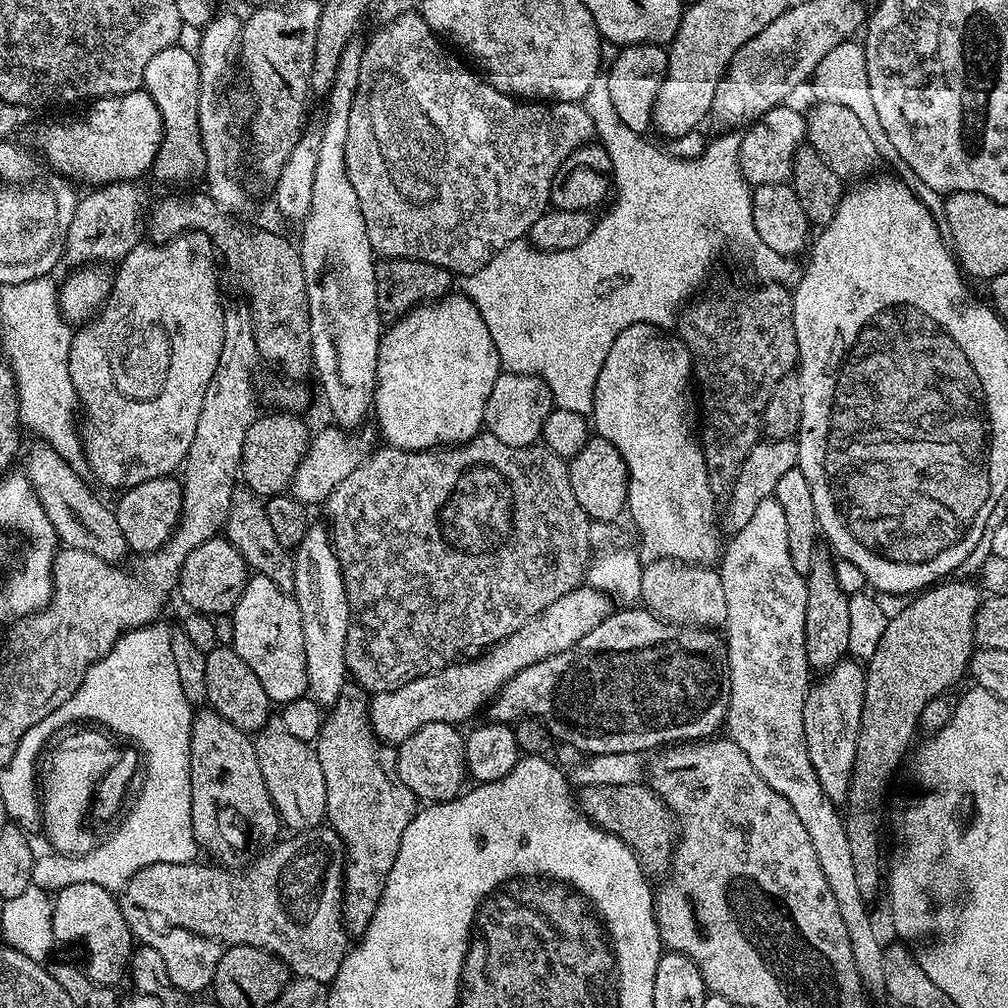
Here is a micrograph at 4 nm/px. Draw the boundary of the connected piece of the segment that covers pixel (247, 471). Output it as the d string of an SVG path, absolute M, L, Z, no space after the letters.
M272 410L269 416L257 415L256 421L246 430L246 442L242 442L242 458L240 459L239 479L244 480L243 487L247 491L260 498L281 495L291 485L294 474L302 462L302 458L308 450L310 431L306 425L300 421L299 415L283 410Z

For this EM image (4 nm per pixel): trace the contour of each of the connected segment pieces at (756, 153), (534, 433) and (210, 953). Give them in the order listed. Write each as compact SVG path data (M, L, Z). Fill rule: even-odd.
M781 106L771 108L759 120L747 125L746 131L740 136L740 173L749 185L759 186L761 184L787 184L792 178L792 167L794 166L794 154L805 143L808 134L808 121L803 111L796 108Z
M504 370L494 380L494 390L490 390L484 411L484 428L487 435L498 438L498 442L506 442L506 446L535 444L541 439L544 423L553 407L552 395L544 380Z
M128 904L128 912L123 916L133 937L141 945L150 946L160 954L163 960L162 972L173 985L170 986L186 996L207 991L211 987L214 970L225 948L248 943L248 940L224 940L224 936L204 936L204 932L196 932L196 928L188 928L188 924L176 924L176 920L168 920L164 912L152 912L152 908L140 908L140 904ZM202 947L214 949L202 950Z

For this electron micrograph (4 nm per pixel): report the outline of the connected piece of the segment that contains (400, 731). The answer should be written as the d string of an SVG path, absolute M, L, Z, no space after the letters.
M591 586L575 588L570 594L564 594L562 598L558 598L558 602L546 606L546 610L542 610L542 614L538 614L533 620L526 622L518 630L514 630L514 634L510 634L505 640L492 645L483 654L477 655L480 656L477 660L468 660L465 664L453 662L447 668L440 668L437 672L431 672L422 678L414 678L414 682L406 682L406 686L398 686L398 690L375 693L368 706L368 721L372 724L374 734L385 744L398 746L406 738L410 738L410 734L414 734L414 730L426 726L426 722L463 725L463 720L470 719L480 707L481 711L499 692L501 686L510 682L510 678L514 678L514 674L526 670L526 666L534 666L534 662L542 662L554 654L562 654L566 650L570 650L570 646L574 646L579 640L586 638L586 634L590 634L590 630L594 630L594 626L602 626L602 622L606 617L611 616L613 611L613 601L604 592L599 592Z

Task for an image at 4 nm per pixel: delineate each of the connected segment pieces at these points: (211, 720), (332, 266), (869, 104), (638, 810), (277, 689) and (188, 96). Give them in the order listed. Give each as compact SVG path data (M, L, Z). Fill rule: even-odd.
M210 706L201 707L192 717L190 814L197 845L208 852L244 848L248 844L248 835L272 842L282 832L280 815L276 812L258 766L253 737L238 730L238 726L230 726L230 722L226 722L226 718Z
M353 38L342 50L342 56L338 58L336 73L326 93L328 109L324 112L324 128L319 129L320 141L318 142L318 166L314 166L314 194L310 198L310 210L302 221L304 229L300 232L298 247L302 258L302 270L306 274L306 294L310 302L310 338L312 339L312 367L315 379L320 379L320 388L324 391L324 400L332 411L332 416L339 427L348 430L351 424L356 424L364 415L369 415L376 399L376 367L378 366L378 346L382 335L382 321L378 314L378 294L376 293L376 265L374 253L370 246L370 238L366 234L366 222L362 219L362 208L358 206L358 196L354 194L354 186L350 186L350 174L346 174L346 130L350 130L350 106L354 102L354 94L358 90L358 74L362 66L362 54L364 44L359 39Z
M855 39L842 42L818 62L818 66L812 72L810 89L816 95L815 99L819 102L835 102L837 106L846 106L846 110L851 110L862 122L866 134L870 134L870 142L874 142L874 150L878 150L881 161L889 164L891 171L902 181L903 187L906 187L916 195L930 210L930 218L934 218L934 226L938 226L938 234L946 247L954 249L954 234L950 230L950 222L946 219L945 197L938 190L930 190L914 170L910 170L910 165L902 159L902 154L894 150L890 143L890 138L886 135L886 130L882 130L882 121L878 119L878 110L874 110L874 98L870 95L870 82L866 74L866 54L864 53L863 43Z
M647 783L586 785L579 789L578 807L593 824L630 846L649 881L663 881L672 871L672 853L676 850L678 825L666 802L662 802L660 795Z
M252 574L246 582L246 590L242 590L242 598L238 598L230 615L234 622L234 638L230 647L236 651L238 658L242 658L242 662L246 662L246 666L250 666L250 670L254 670L258 682L262 682L262 690L266 690L273 705L283 706L294 698L305 695L308 690L306 645L302 643L302 614L296 605L295 595L274 586L270 578Z
M177 44L167 47L150 58L143 75L143 89L154 98L163 120L163 138L150 169L160 183L168 186L188 184L204 177L206 160L202 150L198 102L200 75L195 53Z

